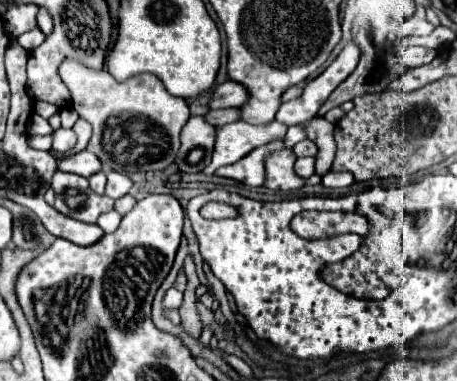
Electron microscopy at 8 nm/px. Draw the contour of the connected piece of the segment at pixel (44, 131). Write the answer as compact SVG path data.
M37 113L31 115L31 121L29 121L29 133L31 135L51 135L51 125L47 123L47 119L39 117Z

